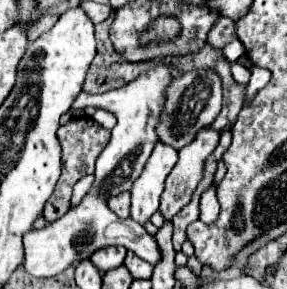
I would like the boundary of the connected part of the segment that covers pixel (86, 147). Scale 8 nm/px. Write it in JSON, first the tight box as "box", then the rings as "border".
{"box":[42,116,110,222],"border":[[[76,116],[72,118],[68,124],[60,126],[58,130],[58,140],[62,146],[62,174],[60,180],[56,184],[54,194],[50,196],[50,200],[44,206],[42,216],[46,218],[46,222],[54,222],[56,218],[64,216],[64,212],[70,208],[70,198],[72,198],[72,186],[86,174],[94,174],[94,162],[98,158],[98,154],[104,150],[106,142],[110,138],[110,130],[102,128],[98,122],[94,122],[90,116]]]}

